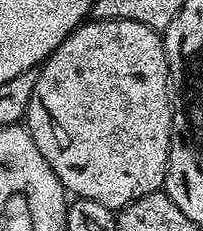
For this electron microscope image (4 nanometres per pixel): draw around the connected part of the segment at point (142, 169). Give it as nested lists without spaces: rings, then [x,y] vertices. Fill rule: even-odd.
[[[86,20],[77,29],[71,31],[55,48],[50,58],[46,58],[37,70],[34,91],[31,93],[30,104],[26,108],[23,119],[29,135],[35,140],[35,148],[43,152],[43,160],[51,164],[55,176],[65,185],[66,191],[77,198],[95,200],[95,204],[103,204],[108,210],[120,211],[121,207],[139,200],[148,194],[158,193],[164,187],[165,173],[169,163],[169,145],[173,135],[173,104],[171,101],[171,79],[169,61],[165,55],[165,40],[158,31],[147,28],[147,24],[139,24],[135,20]]]

